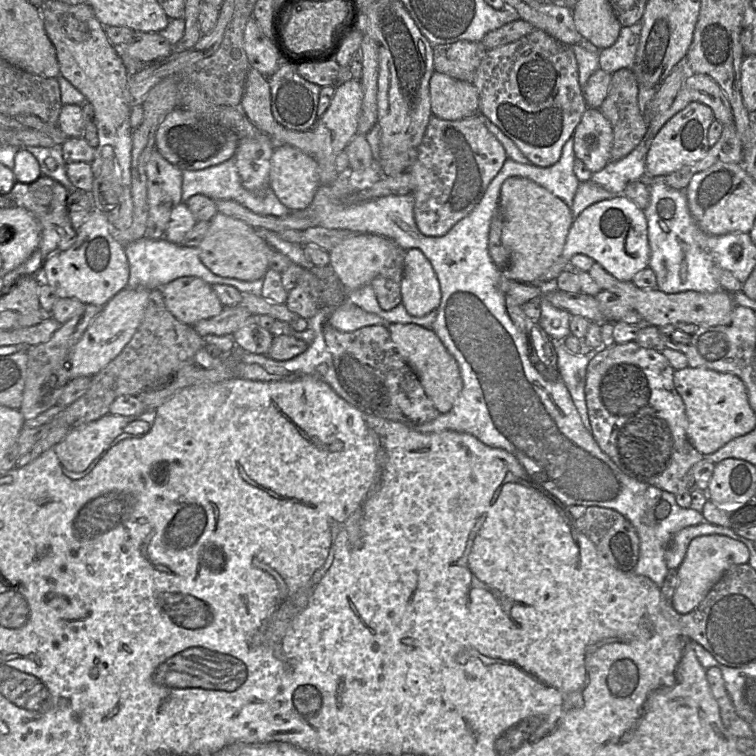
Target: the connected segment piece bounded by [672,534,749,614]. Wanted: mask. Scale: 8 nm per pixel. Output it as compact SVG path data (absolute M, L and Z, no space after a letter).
M718 534L695 537L690 541L684 560L677 569L678 585L672 599L674 609L680 614L691 612L729 568L748 561L747 547L737 540Z

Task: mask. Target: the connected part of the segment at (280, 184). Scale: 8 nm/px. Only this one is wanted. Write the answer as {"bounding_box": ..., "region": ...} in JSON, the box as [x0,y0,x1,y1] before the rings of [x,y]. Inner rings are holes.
{"bounding_box":[269,144,320,211],"region":[[[287,144],[274,145],[270,160],[269,186],[290,211],[307,209],[320,186],[313,157]]]}

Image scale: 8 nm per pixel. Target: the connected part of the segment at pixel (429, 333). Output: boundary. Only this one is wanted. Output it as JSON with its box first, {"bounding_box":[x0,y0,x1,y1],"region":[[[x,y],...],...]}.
{"bounding_box":[387,323,463,413],"region":[[[390,323],[387,328],[397,352],[416,373],[435,408],[440,413],[449,412],[463,388],[460,369],[454,357],[432,329],[410,323]]]}

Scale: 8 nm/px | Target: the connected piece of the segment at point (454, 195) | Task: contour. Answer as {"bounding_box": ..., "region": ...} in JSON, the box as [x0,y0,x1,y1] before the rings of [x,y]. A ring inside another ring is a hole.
{"bounding_box":[409,114,508,237],"region":[[[432,114],[417,151],[416,161],[409,170],[413,179],[414,219],[419,231],[431,237],[445,235],[477,206],[488,185],[508,158],[501,143],[478,115],[450,121],[442,120]]]}

